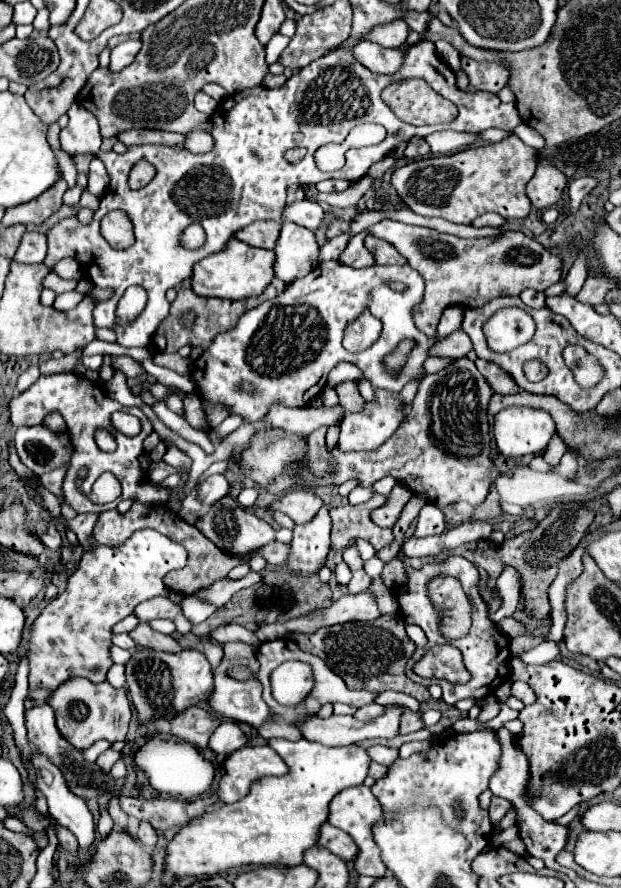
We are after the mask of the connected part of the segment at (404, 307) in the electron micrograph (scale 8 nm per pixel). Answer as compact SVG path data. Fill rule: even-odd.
M339 260L321 262L321 264L317 264L317 268L311 274L307 274L305 278L293 282L275 300L263 302L261 306L245 312L245 316L241 316L237 328L233 328L229 332L223 332L221 336L217 336L217 340L213 340L213 344L201 356L205 366L203 366L203 376L197 380L199 394L209 402L221 402L221 404L229 406L233 414L241 414L249 422L255 422L255 420L259 420L259 418L263 418L267 414L267 410L269 410L269 406L273 402L285 404L289 408L301 406L301 402L305 402L305 400L301 400L301 398L305 398L305 390L309 390L311 386L321 390L325 386L327 374L339 362L351 362L361 370L363 376L357 380L357 384L361 380L369 380L373 388L381 388L381 390L389 390L393 394L399 394L401 388L407 382L417 380L417 378L421 378L425 374L423 362L429 358L429 350L439 340L439 336L433 336L433 338L425 336L413 324L411 308L415 304L419 304L421 298L423 298L423 278L409 264L387 266L387 268L383 268L383 266L351 268L351 266L341 264ZM387 282L405 282L409 286L409 290L405 294L395 292L395 290L391 290L387 286ZM363 310L369 310L373 316L377 316L383 322L383 334L365 352L351 354L341 346L343 330L345 330L347 322L357 318L357 314L361 314ZM403 338L415 338L417 348L413 350L413 356L409 356L409 368L405 368L405 372L401 372L401 376L397 376L397 380L393 380L393 376L385 376L385 372L381 372L381 356L387 356L397 346L397 340L403 340ZM243 382L249 382L253 386L251 394L245 394L239 388Z

